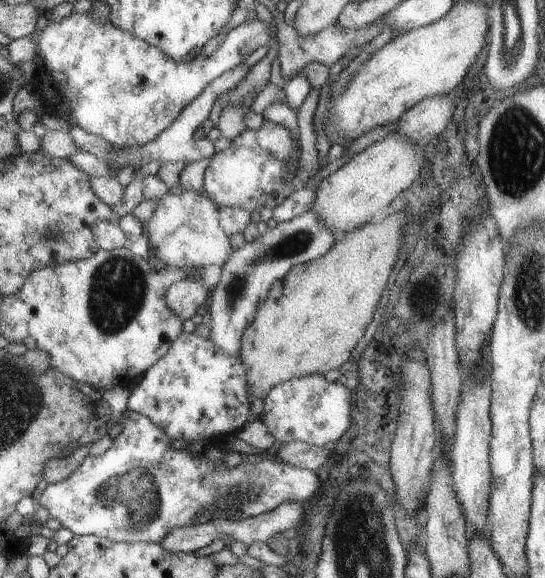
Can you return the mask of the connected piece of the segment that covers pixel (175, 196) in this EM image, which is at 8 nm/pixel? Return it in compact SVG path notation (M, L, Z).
M177 183L157 200L151 217L141 224L141 234L148 239L148 246L151 247L151 254L155 259L165 263L163 268L191 269L209 264L216 264L221 268L232 250L228 236L219 224L219 210L205 192L185 190Z

